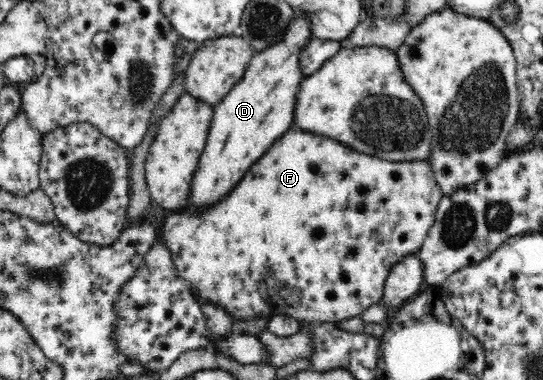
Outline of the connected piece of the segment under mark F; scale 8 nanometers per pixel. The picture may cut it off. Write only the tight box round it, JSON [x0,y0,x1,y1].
[157,127,443,324]

